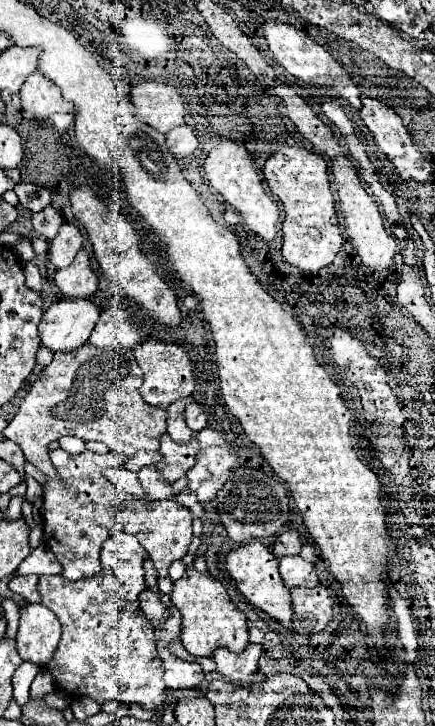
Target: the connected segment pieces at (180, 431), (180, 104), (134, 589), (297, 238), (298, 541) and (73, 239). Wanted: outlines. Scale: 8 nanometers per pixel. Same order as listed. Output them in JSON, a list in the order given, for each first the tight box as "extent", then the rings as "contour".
[{"extent":[167,397,193,443],"contour":[[[185,397],[185,399],[177,399],[175,403],[171,403],[167,407],[169,411],[169,419],[167,419],[167,433],[173,437],[173,441],[177,443],[187,443],[193,437],[193,431],[187,427],[183,411],[187,407],[187,401],[193,401],[193,397]]]},{"extent":[131,83,187,133],"contour":[[[137,83],[131,89],[135,93],[135,117],[161,133],[171,131],[177,125],[187,123],[185,99],[181,101],[181,91],[173,91],[169,83]]]},{"extent":[39,533,163,709],"contour":[[[117,533],[109,537],[101,547],[101,573],[89,579],[67,581],[61,575],[39,577],[39,593],[43,605],[49,607],[63,625],[63,635],[57,647],[57,655],[45,665],[45,669],[55,677],[57,687],[69,695],[69,699],[91,697],[97,703],[121,701],[135,703],[143,709],[163,709],[163,663],[157,653],[153,625],[145,619],[139,607],[139,593],[145,589],[143,559],[147,551],[137,541],[137,537],[127,533]]]},{"extent":[263,147,343,273],"contour":[[[283,147],[267,159],[263,175],[271,191],[285,205],[281,255],[291,255],[291,259],[287,261],[291,261],[295,267],[305,267],[305,271],[315,273],[333,263],[335,255],[343,245],[343,235],[339,229],[325,159],[305,149]]]},{"extent":[273,529,303,557],"contour":[[[291,529],[291,531],[285,531],[283,535],[279,535],[275,539],[275,545],[273,545],[273,551],[277,557],[285,557],[285,555],[299,555],[301,547],[303,547],[303,537],[299,531]]]},{"extent":[51,223,83,269],"contour":[[[63,223],[57,237],[51,241],[51,261],[57,269],[71,265],[75,259],[77,251],[83,247],[83,235],[77,225],[73,223]]]}]

